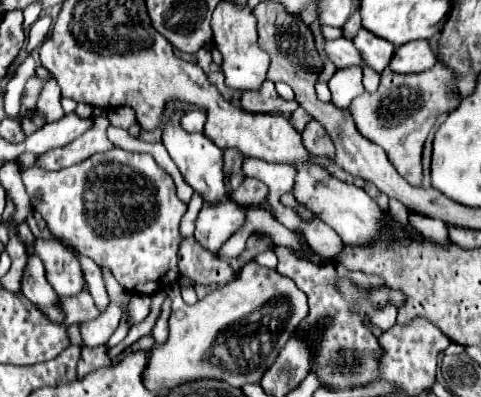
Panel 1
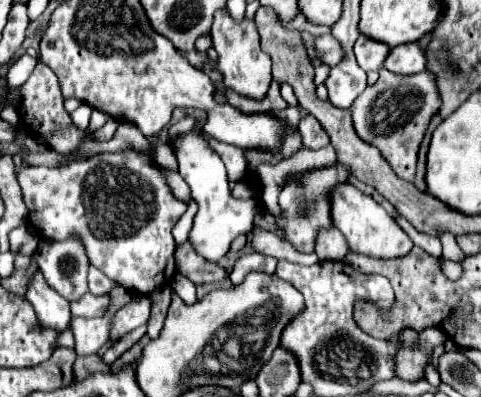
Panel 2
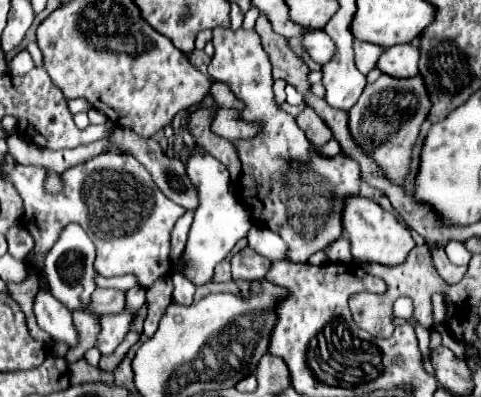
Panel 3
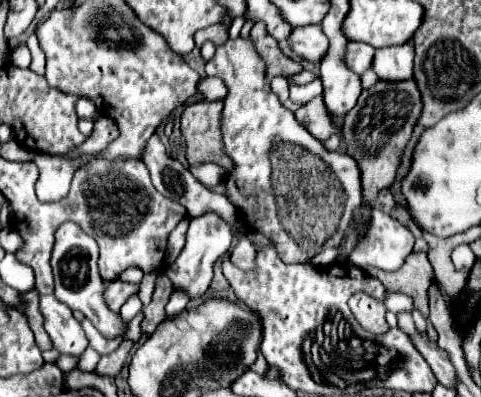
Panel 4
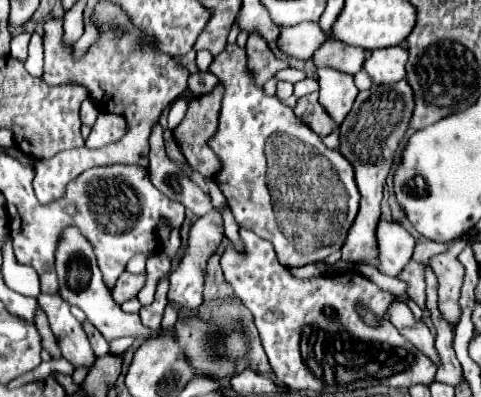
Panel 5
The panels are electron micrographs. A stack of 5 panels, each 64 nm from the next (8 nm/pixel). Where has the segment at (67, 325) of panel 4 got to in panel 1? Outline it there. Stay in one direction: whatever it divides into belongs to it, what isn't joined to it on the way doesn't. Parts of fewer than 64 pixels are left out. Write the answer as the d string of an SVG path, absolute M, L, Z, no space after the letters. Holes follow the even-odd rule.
M34 242L26 246L26 256L28 256L28 262L24 268L20 292L30 302L34 302L38 308L42 308L50 320L62 322L62 312L58 308L58 294L54 292L54 288L50 288L50 284L46 280L44 264L34 252Z

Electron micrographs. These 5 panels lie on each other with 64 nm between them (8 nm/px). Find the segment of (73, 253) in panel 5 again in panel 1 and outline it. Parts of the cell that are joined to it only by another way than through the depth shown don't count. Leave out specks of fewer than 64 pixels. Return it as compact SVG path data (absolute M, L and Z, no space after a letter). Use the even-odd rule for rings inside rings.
M36 240L36 254L44 260L46 276L58 296L74 296L82 292L82 268L78 258L58 242Z

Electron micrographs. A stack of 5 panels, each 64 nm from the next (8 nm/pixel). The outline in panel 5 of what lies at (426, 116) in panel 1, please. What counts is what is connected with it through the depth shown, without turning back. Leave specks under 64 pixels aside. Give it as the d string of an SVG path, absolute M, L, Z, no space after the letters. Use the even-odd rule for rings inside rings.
M400 80L392 86L374 84L370 90L358 94L352 110L344 118L340 126L340 152L346 160L352 160L356 168L356 184L360 188L360 212L348 232L348 238L342 246L342 260L368 260L376 262L376 224L380 218L380 200L382 188L388 178L388 172L394 164L394 154L398 150L400 140L404 138L410 118L414 112L414 92L406 80Z

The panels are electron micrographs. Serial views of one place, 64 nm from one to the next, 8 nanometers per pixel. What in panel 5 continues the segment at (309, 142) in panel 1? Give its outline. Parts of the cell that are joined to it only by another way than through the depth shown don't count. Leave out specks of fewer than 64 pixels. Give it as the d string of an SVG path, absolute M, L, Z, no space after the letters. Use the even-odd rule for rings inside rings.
M318 92L304 96L298 100L296 108L294 108L296 116L308 126L312 128L320 138L328 136L330 132L338 130L338 124L328 116L328 112L324 110L324 106L318 102Z

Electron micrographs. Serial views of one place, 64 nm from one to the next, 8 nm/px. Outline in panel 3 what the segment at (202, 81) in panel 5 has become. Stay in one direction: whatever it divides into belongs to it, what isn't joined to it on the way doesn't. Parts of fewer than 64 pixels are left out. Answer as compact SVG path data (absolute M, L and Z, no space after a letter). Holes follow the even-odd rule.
M212 82L210 94L216 98L216 102L218 102L220 106L238 108L238 98L234 96L234 92L232 92L224 82Z

